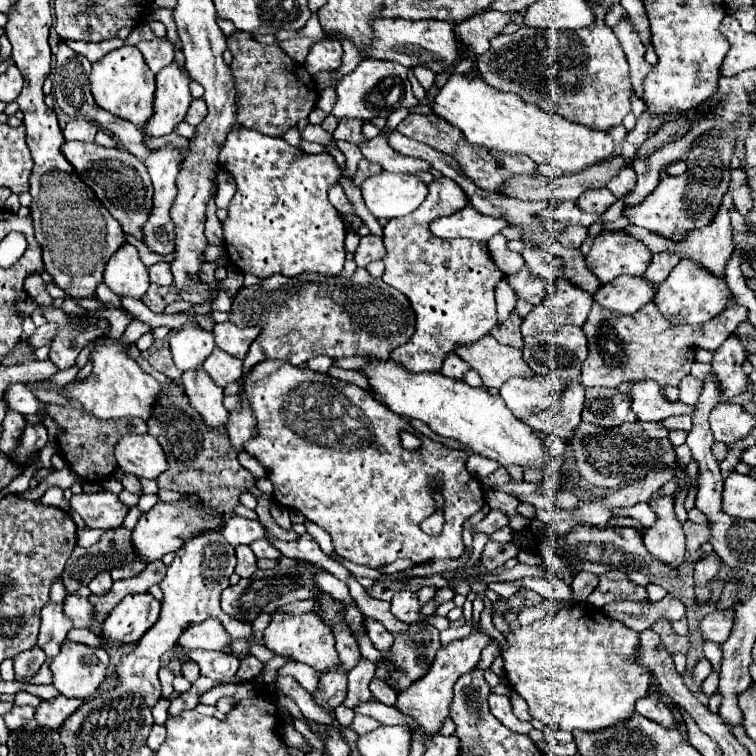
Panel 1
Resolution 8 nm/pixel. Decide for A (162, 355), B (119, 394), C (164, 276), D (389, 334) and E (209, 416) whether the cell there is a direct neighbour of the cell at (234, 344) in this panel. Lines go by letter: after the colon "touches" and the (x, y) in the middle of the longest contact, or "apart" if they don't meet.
A: apart
B: apart
C: apart
D: touches (245, 327)
E: apart

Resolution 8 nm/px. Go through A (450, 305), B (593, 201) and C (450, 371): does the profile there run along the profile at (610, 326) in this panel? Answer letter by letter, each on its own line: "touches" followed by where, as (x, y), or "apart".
A: apart
B: apart
C: apart

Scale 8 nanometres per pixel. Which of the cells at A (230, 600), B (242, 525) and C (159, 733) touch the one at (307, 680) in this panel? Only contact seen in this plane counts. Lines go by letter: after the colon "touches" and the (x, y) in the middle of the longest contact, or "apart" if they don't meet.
A: apart
B: apart
C: apart

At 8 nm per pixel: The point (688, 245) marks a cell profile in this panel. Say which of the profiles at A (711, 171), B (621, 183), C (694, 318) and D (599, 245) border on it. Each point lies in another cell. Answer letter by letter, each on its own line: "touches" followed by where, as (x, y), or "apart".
A: touches (687, 233)
B: apart
C: touches (703, 268)
D: touches (639, 240)

